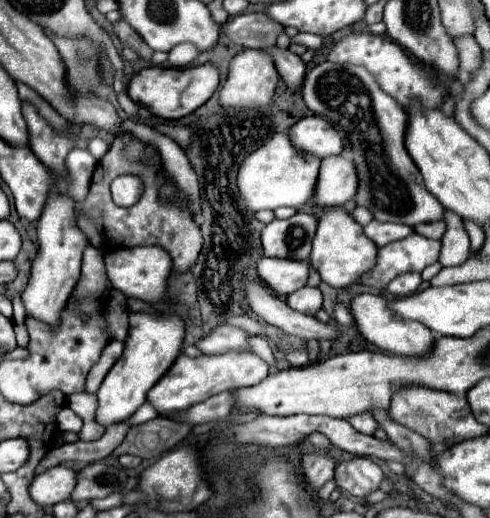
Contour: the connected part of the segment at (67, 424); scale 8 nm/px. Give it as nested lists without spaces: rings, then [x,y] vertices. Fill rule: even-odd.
[[[65,406],[61,410],[61,414],[57,416],[57,424],[59,424],[59,430],[63,430],[63,432],[77,432],[79,434],[83,420],[69,406]]]

